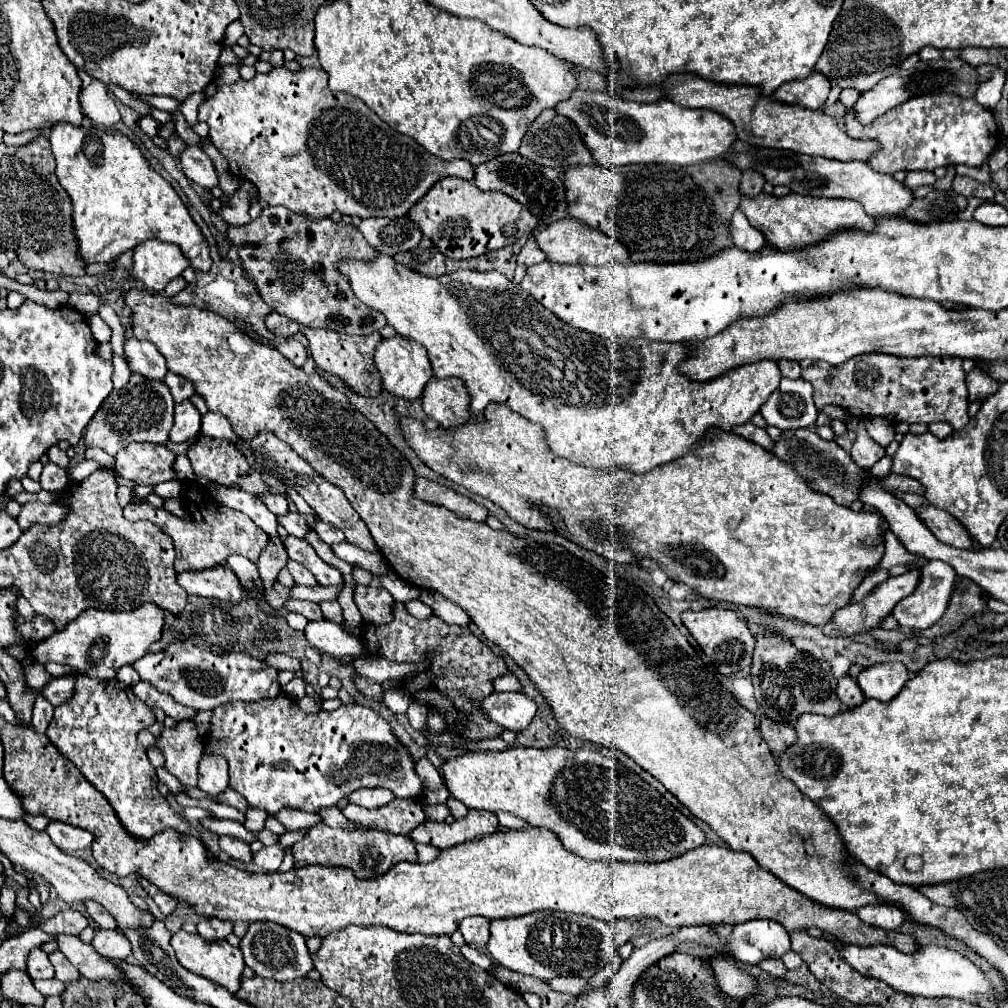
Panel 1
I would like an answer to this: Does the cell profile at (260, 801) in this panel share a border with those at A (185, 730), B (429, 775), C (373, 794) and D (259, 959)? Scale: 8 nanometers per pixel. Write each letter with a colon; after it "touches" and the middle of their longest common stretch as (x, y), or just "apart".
A: touches (202, 746)
B: touches (419, 780)
C: touches (371, 787)
D: apart

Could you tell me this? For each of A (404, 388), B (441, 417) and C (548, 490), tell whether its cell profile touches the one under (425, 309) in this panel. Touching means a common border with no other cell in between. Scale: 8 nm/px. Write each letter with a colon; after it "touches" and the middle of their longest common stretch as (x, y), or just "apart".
A: touches (421, 346)
B: touches (464, 390)
C: touches (582, 464)

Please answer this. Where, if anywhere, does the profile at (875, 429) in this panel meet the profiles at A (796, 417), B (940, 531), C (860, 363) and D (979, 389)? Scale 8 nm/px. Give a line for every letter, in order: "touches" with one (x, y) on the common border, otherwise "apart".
A: apart
B: apart
C: touches (881, 416)
D: apart

